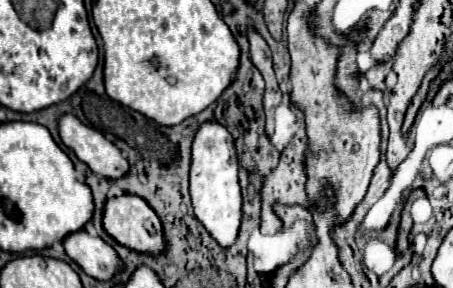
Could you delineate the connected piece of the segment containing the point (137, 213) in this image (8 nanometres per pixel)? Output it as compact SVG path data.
M122 194L120 198L110 198L104 208L104 228L122 246L132 248L140 254L162 254L166 250L166 238L158 214L140 198L132 194Z

